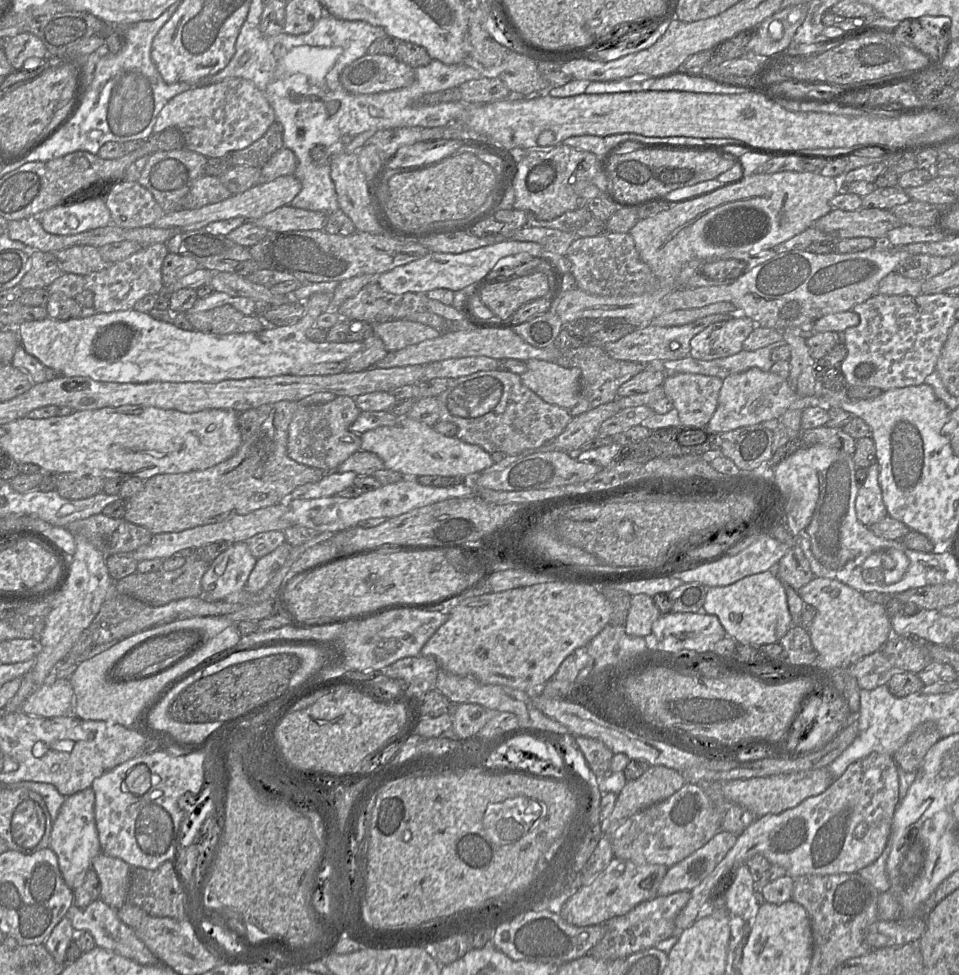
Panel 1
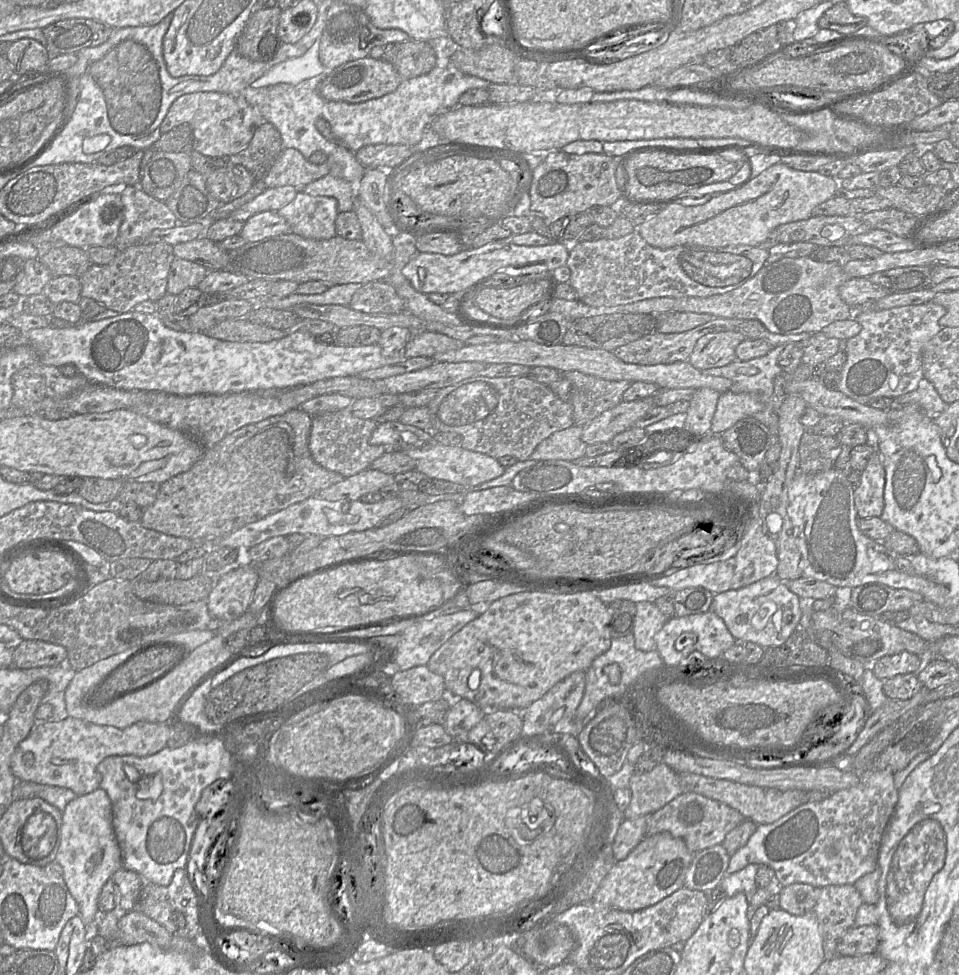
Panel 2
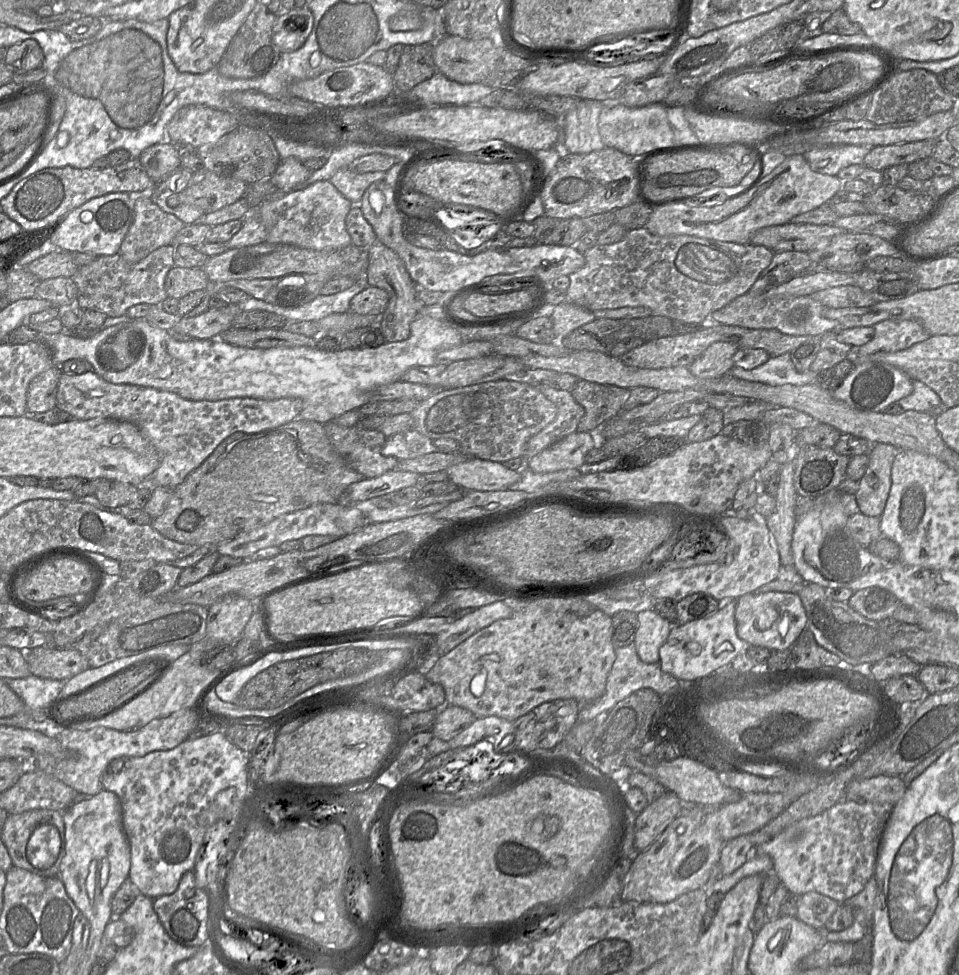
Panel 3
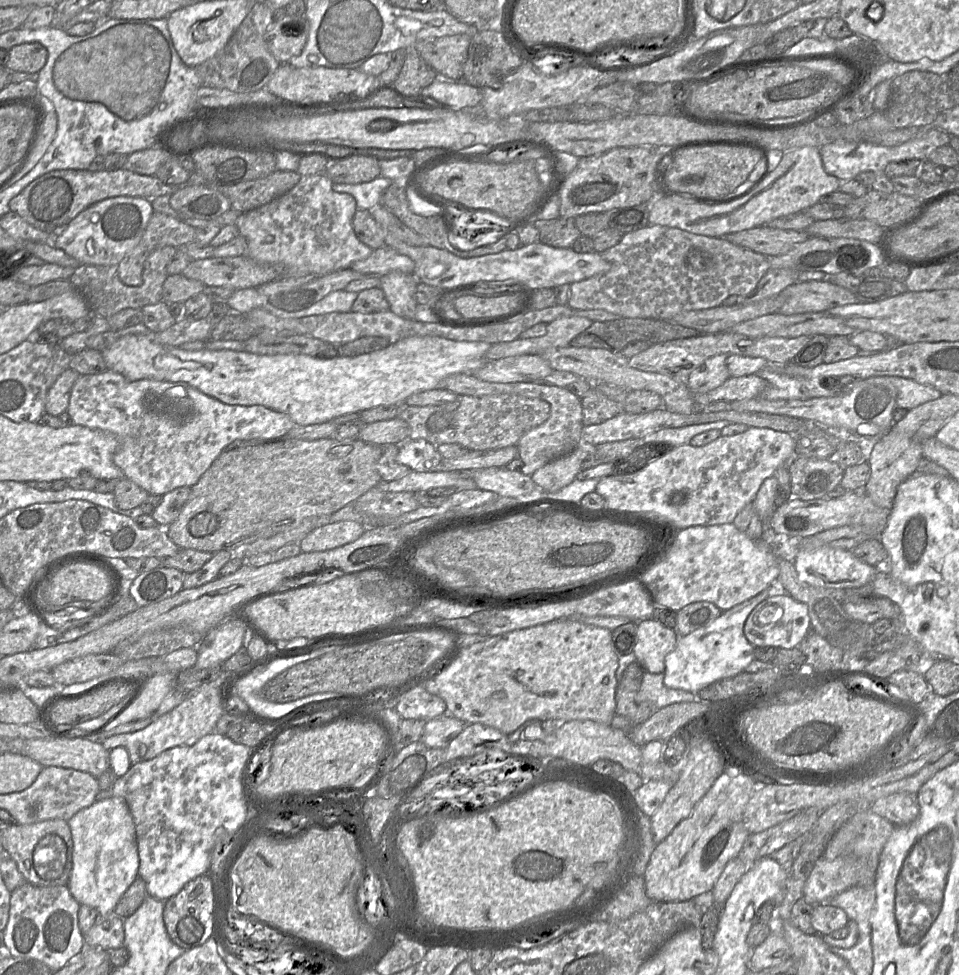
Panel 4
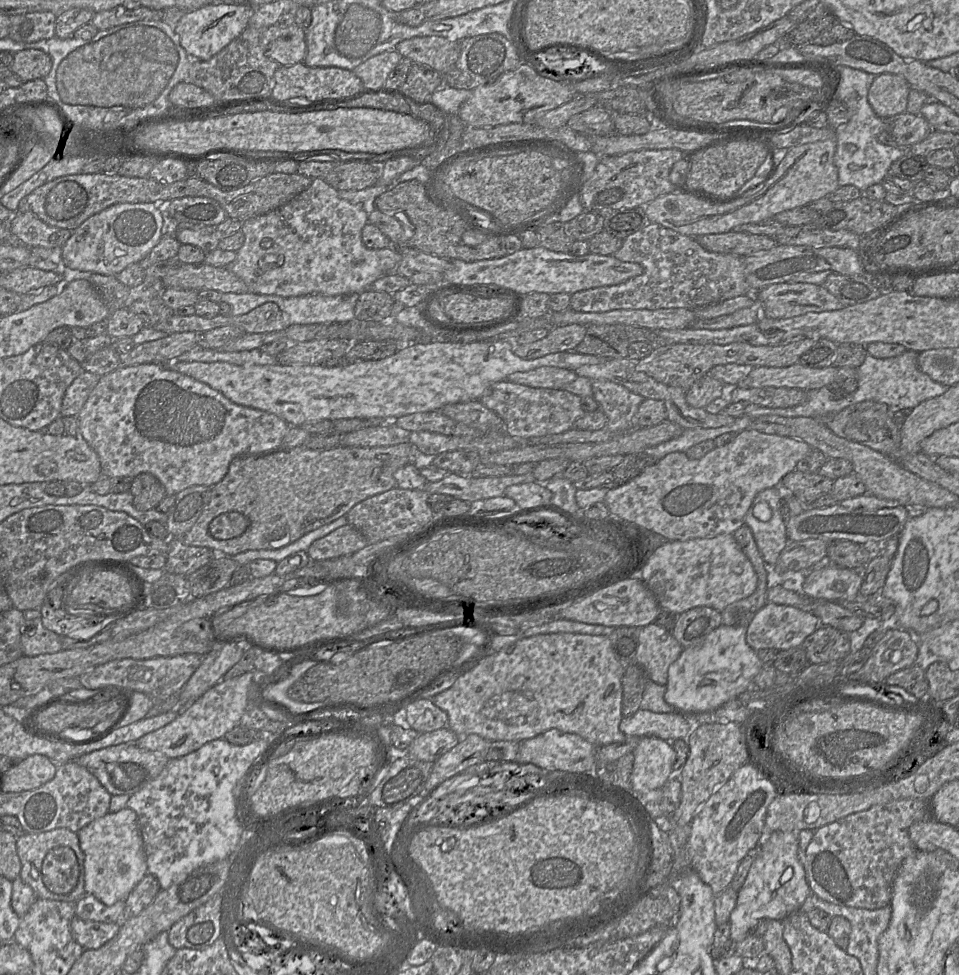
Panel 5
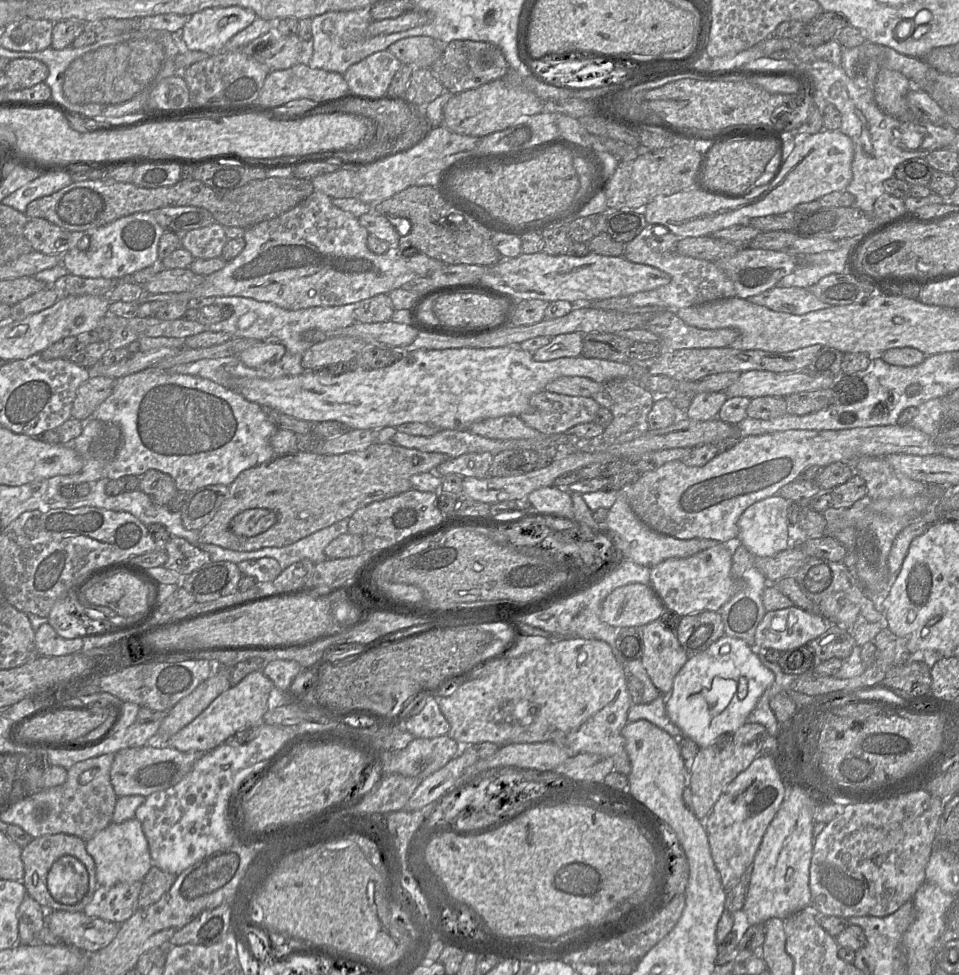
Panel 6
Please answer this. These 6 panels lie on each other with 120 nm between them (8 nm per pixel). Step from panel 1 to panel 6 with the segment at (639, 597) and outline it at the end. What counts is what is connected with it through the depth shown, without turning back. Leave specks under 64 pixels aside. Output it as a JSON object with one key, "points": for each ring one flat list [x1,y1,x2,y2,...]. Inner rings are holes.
{"points":[[659,620,642,626,644,651,641,662,654,686,669,694,677,673,688,660,679,644,675,630,666,628]]}

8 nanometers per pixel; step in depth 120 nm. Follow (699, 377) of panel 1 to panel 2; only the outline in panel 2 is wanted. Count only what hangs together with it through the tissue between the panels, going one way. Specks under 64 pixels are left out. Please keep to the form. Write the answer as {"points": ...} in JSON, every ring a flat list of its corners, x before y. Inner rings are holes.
{"points":[[711,388,696,389,686,412,684,429,698,438,710,434,720,393]]}

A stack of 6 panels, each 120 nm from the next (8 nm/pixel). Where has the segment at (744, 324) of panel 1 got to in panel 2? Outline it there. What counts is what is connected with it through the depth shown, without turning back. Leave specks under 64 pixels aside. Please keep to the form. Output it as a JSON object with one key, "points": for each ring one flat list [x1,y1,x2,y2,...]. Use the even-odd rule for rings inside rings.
{"points":[[734,331,705,334,698,339,688,362,698,370,725,366,736,359,736,347,745,339]]}

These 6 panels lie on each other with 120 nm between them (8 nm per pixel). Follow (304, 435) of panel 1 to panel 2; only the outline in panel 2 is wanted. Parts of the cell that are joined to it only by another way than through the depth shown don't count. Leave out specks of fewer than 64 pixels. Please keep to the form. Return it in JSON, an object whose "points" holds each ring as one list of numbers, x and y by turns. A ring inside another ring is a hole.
{"points":[[350,406,336,412,315,415,309,437,310,453,315,462,328,470,338,472,344,477,355,475,368,469,375,459,388,450,384,446,370,444,370,437,376,426,376,420,355,417]]}

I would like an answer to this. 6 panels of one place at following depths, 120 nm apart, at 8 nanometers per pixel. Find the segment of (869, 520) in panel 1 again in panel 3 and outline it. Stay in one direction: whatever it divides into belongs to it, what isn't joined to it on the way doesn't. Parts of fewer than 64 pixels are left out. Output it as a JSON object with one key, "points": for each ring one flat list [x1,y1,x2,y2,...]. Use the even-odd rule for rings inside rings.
{"points":[[874,443,869,450,869,465,854,495,854,510,880,517,891,489,891,468,899,449,891,444]]}

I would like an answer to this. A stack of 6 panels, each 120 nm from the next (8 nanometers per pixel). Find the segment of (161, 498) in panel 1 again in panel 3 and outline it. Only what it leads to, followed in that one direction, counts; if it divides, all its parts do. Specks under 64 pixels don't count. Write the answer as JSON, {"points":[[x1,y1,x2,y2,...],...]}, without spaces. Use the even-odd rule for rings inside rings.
{"points":[[298,417,277,428,253,434,236,432,226,438,181,484,173,488,165,510,153,518,150,525,176,542,214,549,218,544,260,528,283,514,317,503,338,503,346,488,363,478,336,452,323,424]]}

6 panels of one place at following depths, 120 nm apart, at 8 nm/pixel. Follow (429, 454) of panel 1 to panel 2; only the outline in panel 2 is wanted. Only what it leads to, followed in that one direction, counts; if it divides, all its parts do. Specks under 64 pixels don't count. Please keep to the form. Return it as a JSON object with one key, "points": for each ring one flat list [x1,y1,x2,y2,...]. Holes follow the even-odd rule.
{"points":[[433,435,432,442,425,447,410,448,404,452,415,460,415,470,427,477,459,483,465,487,472,487,489,481,499,477,505,471,505,467,499,463,498,459,465,449,462,446,442,445,433,440]]}

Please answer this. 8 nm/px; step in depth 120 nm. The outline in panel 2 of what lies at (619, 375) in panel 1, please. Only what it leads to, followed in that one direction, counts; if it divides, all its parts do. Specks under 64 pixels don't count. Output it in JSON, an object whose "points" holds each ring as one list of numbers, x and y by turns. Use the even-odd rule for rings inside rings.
{"points":[[578,371,562,374,571,384,570,404,574,425,582,427,621,403,624,392,632,383,626,380,609,381]]}

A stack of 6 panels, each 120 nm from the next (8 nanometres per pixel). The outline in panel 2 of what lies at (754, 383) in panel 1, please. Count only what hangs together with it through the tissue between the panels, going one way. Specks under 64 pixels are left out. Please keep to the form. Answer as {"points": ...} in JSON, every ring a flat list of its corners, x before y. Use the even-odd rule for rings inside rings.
{"points":[[731,390,720,393,710,433,721,435,739,420,751,417,762,410,763,406,761,399,750,393,736,393]]}

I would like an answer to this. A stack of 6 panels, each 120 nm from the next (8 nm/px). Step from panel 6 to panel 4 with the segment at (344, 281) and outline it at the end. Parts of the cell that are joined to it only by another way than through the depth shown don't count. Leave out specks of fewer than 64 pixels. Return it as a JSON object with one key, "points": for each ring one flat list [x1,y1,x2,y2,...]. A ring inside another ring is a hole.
{"points":[[326,175,302,176,300,182,285,194,256,209,240,213,236,226,248,243,246,255,252,260,282,266,284,277,322,276,349,267,366,259,372,249,356,236,352,219,357,205,353,196,333,190,333,182]]}

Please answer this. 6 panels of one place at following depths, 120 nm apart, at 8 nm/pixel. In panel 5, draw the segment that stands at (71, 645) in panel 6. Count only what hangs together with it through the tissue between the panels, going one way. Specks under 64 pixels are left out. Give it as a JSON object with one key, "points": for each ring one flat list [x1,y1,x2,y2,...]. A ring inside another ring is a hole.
{"points":[[40,610,24,611,26,620,21,632,24,656,55,653,62,649,62,636,43,625]]}

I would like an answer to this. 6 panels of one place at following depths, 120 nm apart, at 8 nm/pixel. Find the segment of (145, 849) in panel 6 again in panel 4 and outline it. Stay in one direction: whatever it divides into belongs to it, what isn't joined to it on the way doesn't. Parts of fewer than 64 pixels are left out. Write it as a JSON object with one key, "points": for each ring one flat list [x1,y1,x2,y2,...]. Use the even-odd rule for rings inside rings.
{"points":[[120,797,96,800,68,821,73,851,67,887,80,905,96,908,109,917,130,885,139,877,139,855,133,818]]}

